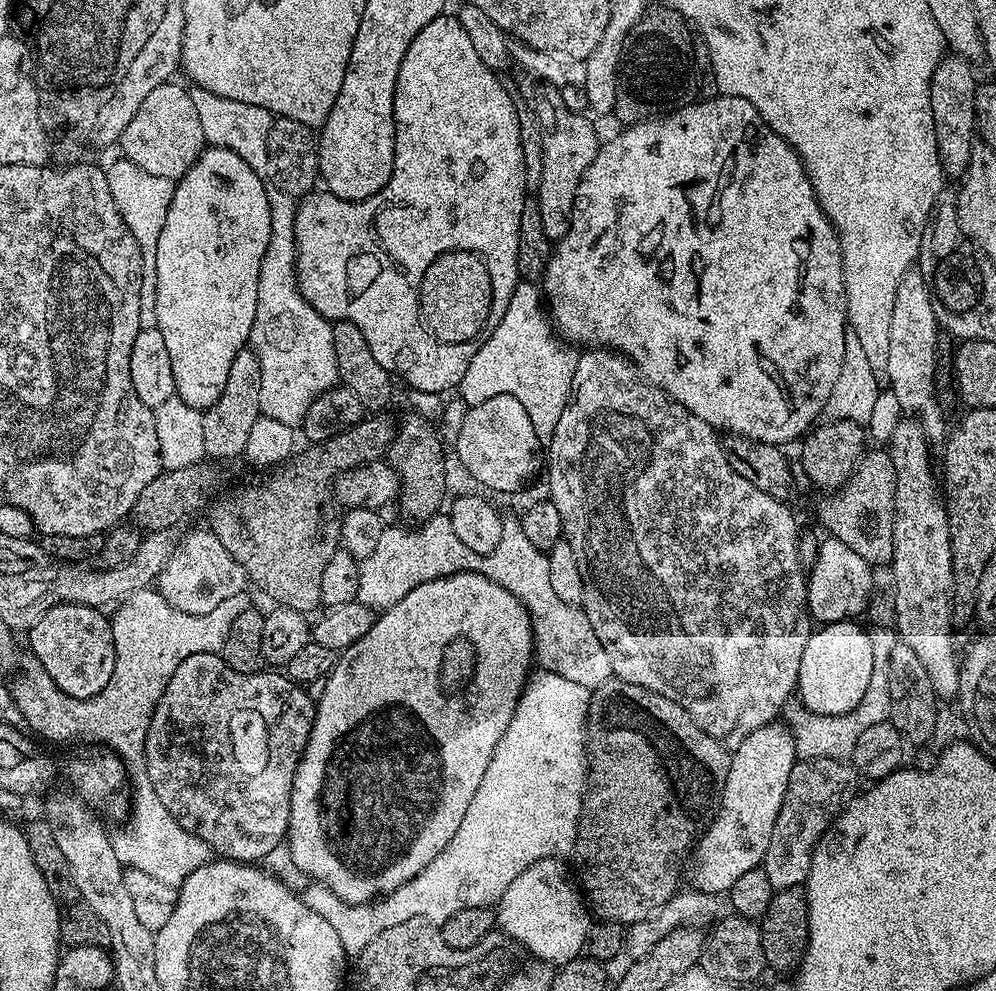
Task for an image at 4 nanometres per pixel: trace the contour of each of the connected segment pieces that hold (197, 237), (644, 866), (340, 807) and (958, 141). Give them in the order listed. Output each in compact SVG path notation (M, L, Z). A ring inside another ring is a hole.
M205 147L200 157L194 162L194 166L181 180L175 181L172 190L170 210L166 210L166 222L162 226L162 234L158 234L158 246L156 247L156 320L154 326L162 334L166 341L166 351L170 353L170 370L174 370L174 386L176 396L180 397L187 406L199 410L207 410L218 402L223 387L226 386L226 378L230 375L230 366L234 358L244 349L252 339L252 327L254 326L254 310L258 310L258 274L262 270L262 258L266 254L266 246L270 246L270 202L266 198L265 177L258 175L234 150L225 148Z
M615 678L606 681L592 692L592 701L588 707L586 747L588 750L588 778L584 793L584 808L580 811L580 825L576 831L576 847L574 849L576 864L580 867L578 884L587 903L591 905L600 920L613 920L629 926L650 918L660 907L666 906L670 898L681 887L680 859L687 852L689 855L693 851L694 845L712 825L716 811L720 809L720 799L724 797L726 778L730 774L732 758L729 749L710 734L706 734L706 730L702 730L702 726L698 726L698 722L694 722L694 718L690 718L690 714L686 714L686 710L682 710L682 706L678 706L678 702L670 702L670 698L662 698L662 694L654 694L654 690L646 690L642 686L627 684L624 680Z
M455 572L452 576L443 576L437 580L422 582L422 586L414 586L414 590L410 590L410 594L406 594L406 598L402 598L394 606L383 609L377 615L376 621L370 626L370 630L366 630L366 634L362 639L354 642L350 647L343 649L339 653L336 664L323 681L322 687L324 686L324 689L320 692L320 700L318 696L315 701L316 717L314 718L314 726L310 730L310 738L306 742L306 750L302 754L300 765L294 778L294 786L290 794L290 822L288 823L286 843L290 854L294 854L294 862L298 862L298 867L308 875L309 881L325 884L335 896L342 898L347 904L367 904L377 898L389 896L394 890L398 890L398 886L410 882L410 878L418 875L444 849L446 842L450 842L450 838L454 838L454 834L458 831L458 826L462 826L462 817L466 815L466 810L470 806L471 800L474 799L474 794L478 790L479 784L482 782L482 774L486 774L486 766L490 766L494 750L498 746L498 742L502 742L502 738L510 726L510 720L514 718L514 710L520 701L520 693L524 690L524 681L528 679L533 664L532 620L524 609L524 603L518 598L514 598L514 594L510 594L510 590L498 586L498 582L486 578L481 572Z
M955 54L945 55L938 62L930 84L930 110L934 114L934 134L938 142L938 154L944 164L945 177L963 177L970 162L976 132L976 111L974 98L978 79L972 73L973 65ZM973 136L973 140L972 140Z

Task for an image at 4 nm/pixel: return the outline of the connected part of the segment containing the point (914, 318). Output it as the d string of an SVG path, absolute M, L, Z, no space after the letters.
M919 270L906 273L898 284L898 298L894 298L894 315L890 317L890 359L886 365L888 388L894 398L898 398L901 409L918 418L924 425L924 433L932 442L936 442L940 435L945 435L944 416L940 413L939 402L935 400L936 347L940 344L936 335L941 335L941 332L926 278Z

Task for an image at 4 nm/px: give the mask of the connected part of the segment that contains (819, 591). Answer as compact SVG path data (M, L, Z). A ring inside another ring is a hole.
M831 538L819 541L816 559L811 561L808 578L808 612L817 625L837 624L840 620L852 620L868 604L872 592L873 565L868 564L846 546Z

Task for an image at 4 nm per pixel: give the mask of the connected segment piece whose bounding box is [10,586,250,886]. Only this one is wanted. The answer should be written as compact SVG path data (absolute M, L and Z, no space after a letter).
M149 586L130 594L122 601L122 608L128 611L128 632L116 632L114 674L110 674L106 690L94 698L79 700L70 698L70 694L62 694L62 690L54 686L54 678L46 674L35 658L28 658L24 669L23 664L19 669L20 676L10 680L12 697L24 715L24 724L32 727L38 735L56 744L64 744L67 740L101 740L105 749L120 757L130 781L130 815L126 820L128 828L113 831L110 836L118 862L124 868L143 870L145 874L173 886L183 884L185 878L198 870L198 866L213 859L214 853L202 838L178 826L178 818L174 818L174 814L162 806L158 794L154 794L144 761L146 730L154 706L158 698L162 698L162 690L166 690L166 682L170 682L174 670L178 670L190 654L223 653L224 639L234 618L250 607L250 600L246 597L241 594L226 598L222 606L210 610L210 614L186 614L170 606L155 587Z

